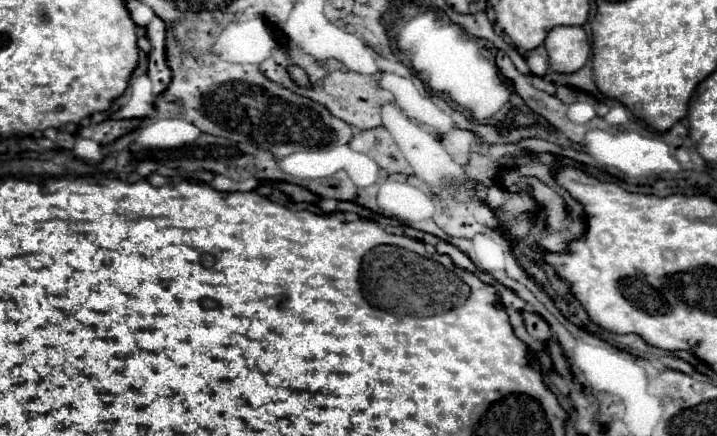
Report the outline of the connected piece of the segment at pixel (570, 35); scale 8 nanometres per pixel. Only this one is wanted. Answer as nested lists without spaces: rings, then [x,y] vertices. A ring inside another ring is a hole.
[[[560,26],[548,32],[544,42],[550,66],[556,72],[570,74],[580,70],[590,56],[590,42],[580,26]]]

